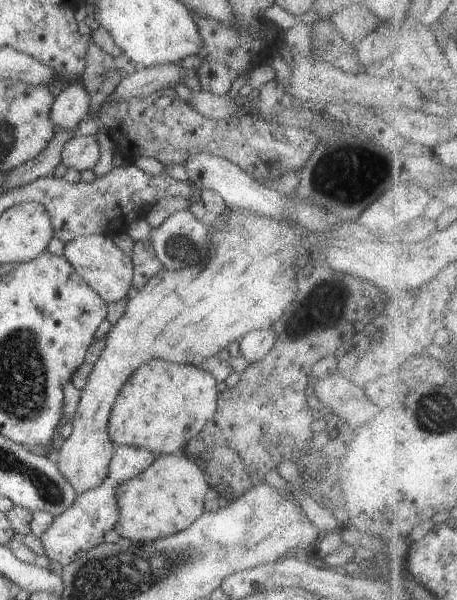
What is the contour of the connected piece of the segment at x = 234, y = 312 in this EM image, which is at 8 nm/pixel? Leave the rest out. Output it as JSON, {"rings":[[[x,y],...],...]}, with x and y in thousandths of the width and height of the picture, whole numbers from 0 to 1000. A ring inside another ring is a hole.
{"rings":[[[501,347],[457,365],[451,377],[457,433],[416,445],[346,452],[302,485],[284,488],[269,523],[243,540],[230,560],[230,578],[175,650],[175,665],[155,700],[158,718],[125,755],[127,783],[168,823],[206,815],[234,793],[249,743],[236,725],[236,697],[260,647],[291,613],[330,597],[435,610],[449,593],[466,595],[503,570],[525,568],[547,550],[591,545],[619,523],[628,507],[641,503],[652,482],[648,450],[641,450],[646,410],[676,390],[667,380],[663,390],[654,390],[659,380],[650,373]]]}

